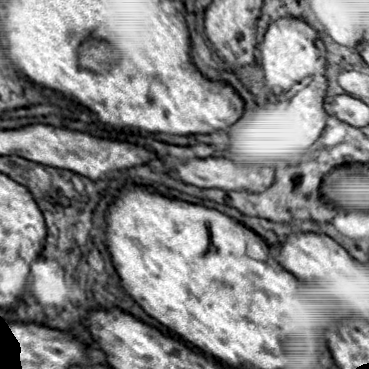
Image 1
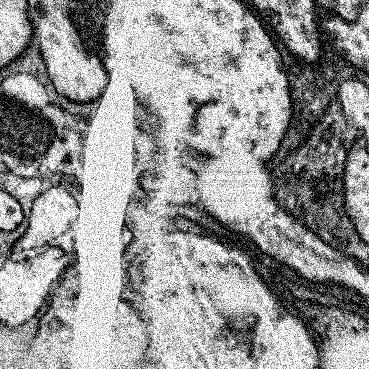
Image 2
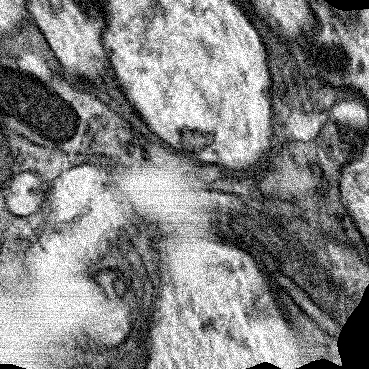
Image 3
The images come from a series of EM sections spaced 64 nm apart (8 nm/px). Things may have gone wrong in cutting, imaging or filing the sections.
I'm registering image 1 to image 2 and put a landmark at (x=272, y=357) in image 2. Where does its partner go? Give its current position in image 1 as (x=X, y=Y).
(x=52, y=39)

